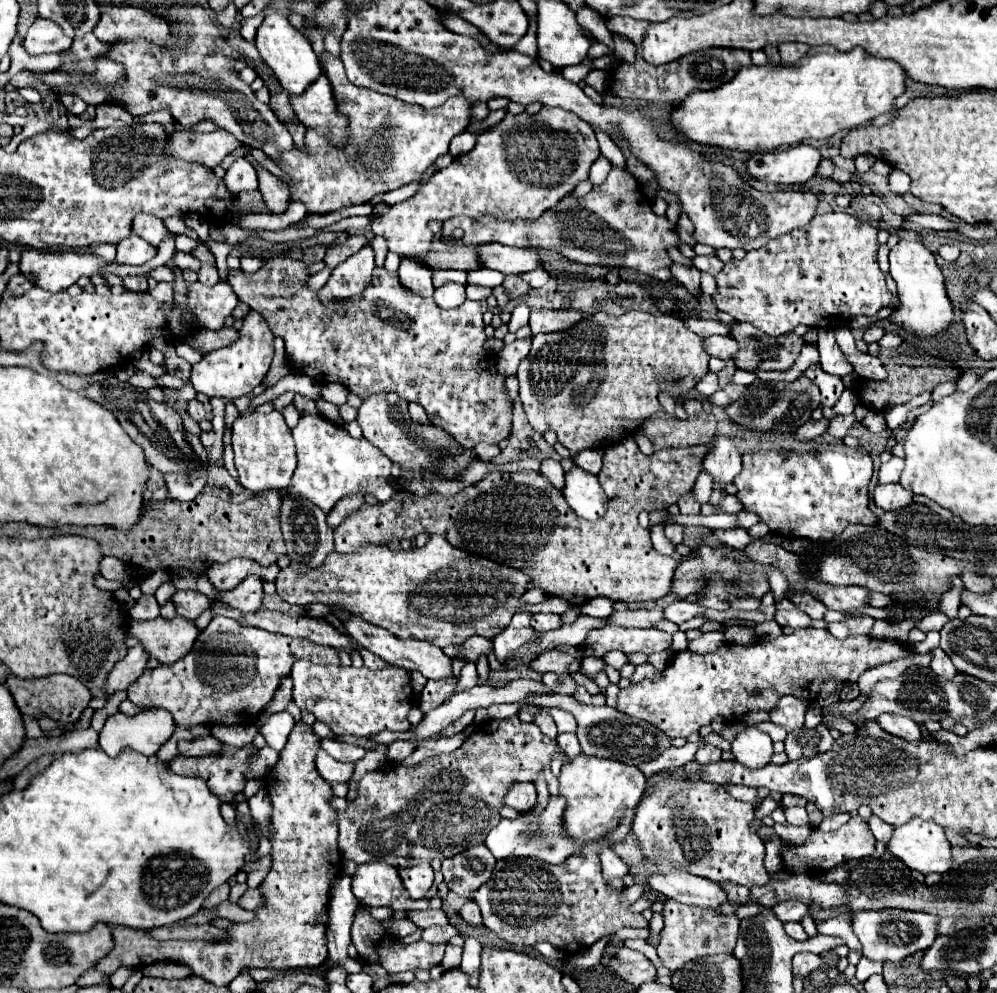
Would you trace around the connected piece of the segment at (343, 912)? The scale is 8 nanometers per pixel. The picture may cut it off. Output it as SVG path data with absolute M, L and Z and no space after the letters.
M342 874L334 880L332 886L332 898L330 898L332 918L326 926L326 938L328 938L328 960L332 960L334 966L344 964L348 974L356 974L362 970L362 964L348 956L350 926L356 908L358 908L358 900L352 896L350 876Z

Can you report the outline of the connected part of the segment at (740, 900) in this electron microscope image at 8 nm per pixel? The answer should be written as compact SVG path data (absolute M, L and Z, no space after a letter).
M722 884L722 888L728 888L730 902L734 904L748 904L750 902L750 888L748 886L736 886L736 884Z

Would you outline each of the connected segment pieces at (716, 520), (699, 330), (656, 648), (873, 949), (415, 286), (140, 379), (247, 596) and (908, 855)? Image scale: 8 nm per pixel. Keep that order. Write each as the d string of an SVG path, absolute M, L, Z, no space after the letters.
M710 514L710 516L666 516L662 524L682 524L682 526L706 526L712 530L732 530L738 528L738 516L736 514Z
M688 318L686 320L686 326L696 332L700 338L708 338L708 336L714 336L714 334L720 334L720 336L732 336L732 330L718 322L718 320L702 320L702 318Z
M608 624L592 630L578 650L582 656L604 658L610 650L620 650L624 654L664 652L670 648L670 644L672 636L656 628L624 628L618 624Z
M862 910L854 916L854 934L862 942L862 954L868 960L880 960L880 962L900 962L906 956L926 950L932 946L932 942L938 936L938 916L930 916L924 912L910 912L910 910Z
M404 258L400 262L400 268L398 268L398 278L400 278L400 284L418 294L418 296L424 296L424 298L430 298L434 294L434 286L432 286L432 270L426 268L424 264L416 262L416 260L410 260L410 258Z
M136 370L134 376L131 376L128 380L128 383L131 386L136 386L136 388L144 388L144 390L148 390L148 388L156 386L154 378L152 378L150 374L146 374L146 372L141 370Z
M248 576L238 588L230 592L222 592L222 602L240 610L240 612L256 612L262 606L262 580L258 576Z
M912 818L894 830L888 850L900 858L910 870L922 874L944 874L952 864L952 846L938 824Z

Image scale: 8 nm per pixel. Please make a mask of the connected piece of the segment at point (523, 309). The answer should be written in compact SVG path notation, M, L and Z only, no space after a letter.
M518 304L518 306L512 310L512 318L510 318L510 322L508 322L508 328L510 328L510 332L516 332L518 328L526 326L526 324L528 324L528 314L530 314L528 306L524 306L524 304Z

